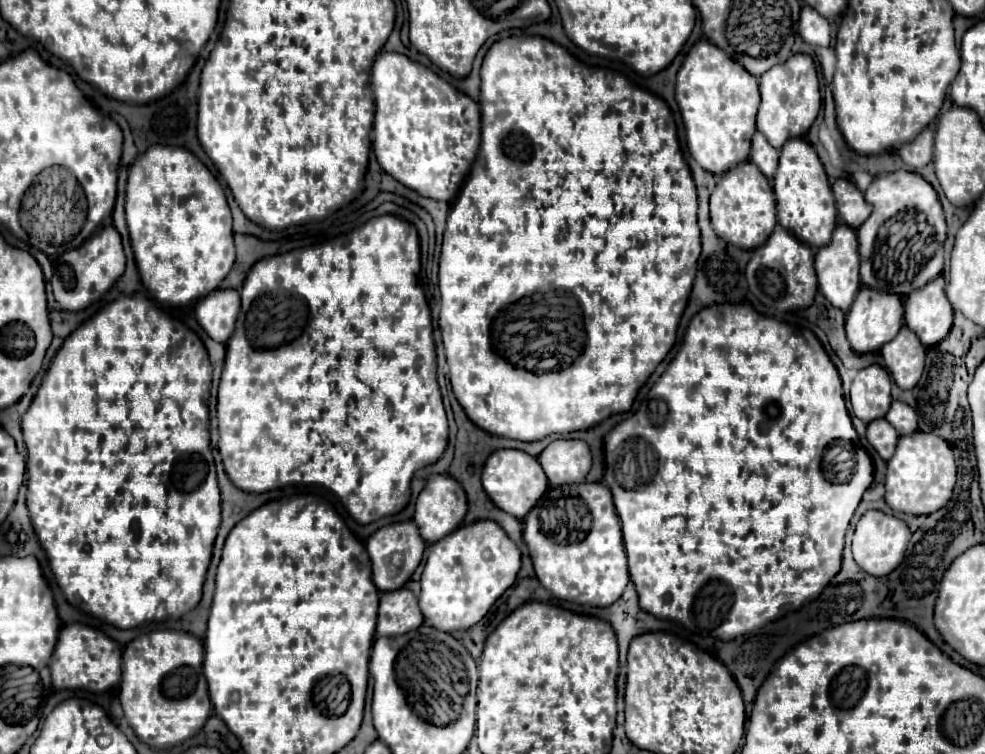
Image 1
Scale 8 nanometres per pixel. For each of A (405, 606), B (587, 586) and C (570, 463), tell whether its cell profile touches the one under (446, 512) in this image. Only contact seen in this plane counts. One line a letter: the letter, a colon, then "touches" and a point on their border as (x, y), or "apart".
A: apart
B: apart
C: apart

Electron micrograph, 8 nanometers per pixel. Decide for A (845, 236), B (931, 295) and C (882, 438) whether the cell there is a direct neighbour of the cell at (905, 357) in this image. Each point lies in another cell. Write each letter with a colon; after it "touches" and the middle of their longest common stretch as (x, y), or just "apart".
A: apart
B: touches (915, 334)
C: apart

